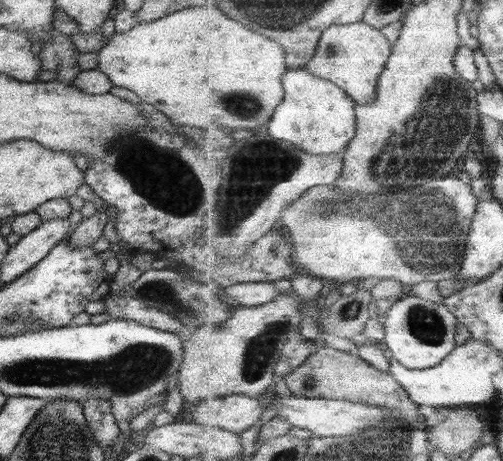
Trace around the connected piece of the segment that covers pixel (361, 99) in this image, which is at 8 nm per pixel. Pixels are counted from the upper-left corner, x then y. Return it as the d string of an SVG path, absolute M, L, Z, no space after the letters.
M365 22L333 24L322 35L315 57L305 66L313 75L341 87L356 104L373 104L378 98L379 78L386 71L386 62L394 51L393 44L379 28Z

